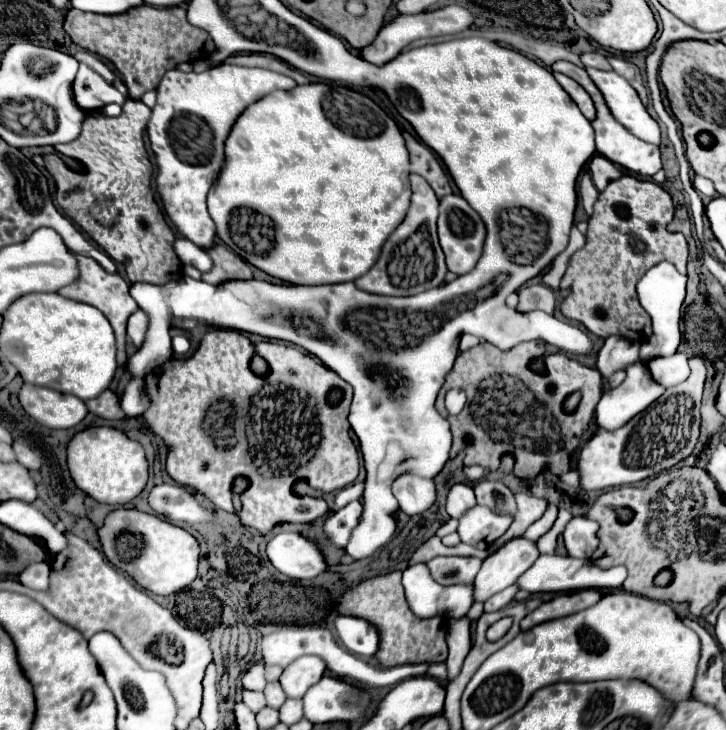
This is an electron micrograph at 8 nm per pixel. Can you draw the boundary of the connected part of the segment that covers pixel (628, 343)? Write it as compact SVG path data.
M608 336L598 352L596 368L604 378L608 378L610 374L624 370L628 364L634 364L638 360L638 350L640 342L636 340L626 340L624 336Z

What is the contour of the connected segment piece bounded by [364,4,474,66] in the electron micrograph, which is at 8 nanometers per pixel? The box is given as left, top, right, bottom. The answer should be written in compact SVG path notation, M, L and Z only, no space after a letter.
M450 4L446 8L434 10L434 12L422 12L416 16L398 16L396 20L392 20L388 26L384 26L378 34L378 42L370 44L368 48L364 48L364 60L374 62L376 66L382 66L386 62L390 62L396 54L400 54L400 50L404 46L408 46L412 40L418 38L428 38L428 36L444 36L444 34L458 34L464 32L472 26L474 22L474 14L468 8L462 8L460 4Z

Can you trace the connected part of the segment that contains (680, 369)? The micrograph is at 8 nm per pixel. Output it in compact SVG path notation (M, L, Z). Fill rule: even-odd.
M672 354L668 358L654 358L648 362L648 368L654 376L654 380L666 388L676 386L680 382L684 382L690 376L690 366L688 366L688 358L686 354Z

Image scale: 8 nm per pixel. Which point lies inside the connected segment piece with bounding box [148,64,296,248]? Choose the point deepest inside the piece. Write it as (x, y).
(189, 156)

